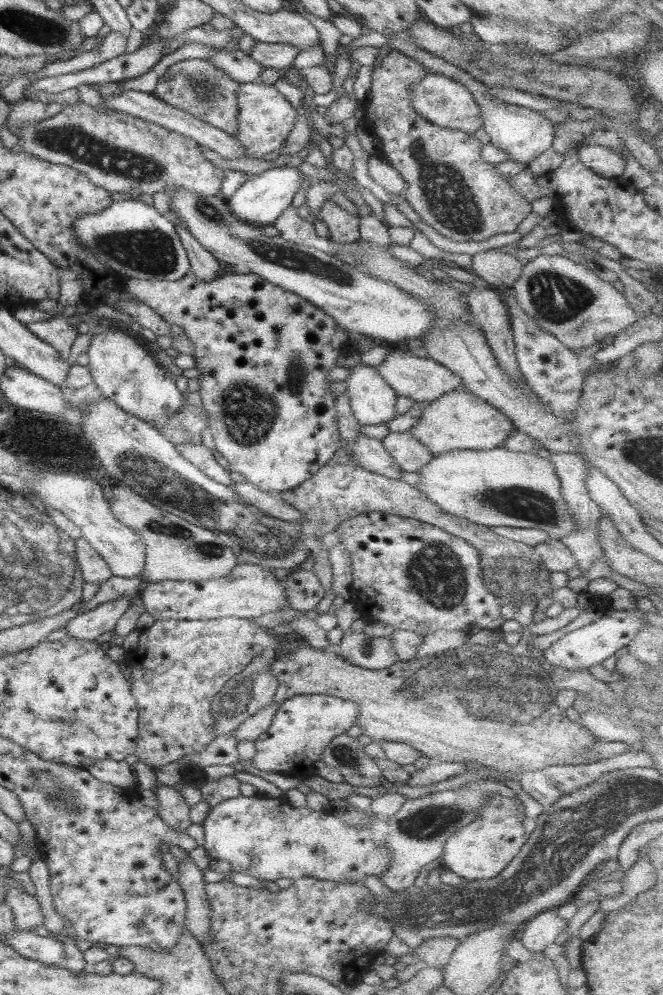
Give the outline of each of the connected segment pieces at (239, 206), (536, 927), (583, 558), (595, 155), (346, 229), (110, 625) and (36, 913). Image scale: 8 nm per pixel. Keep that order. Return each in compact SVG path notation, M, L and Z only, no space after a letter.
M284 165L251 175L247 181L227 200L232 214L241 221L260 228L272 225L292 204L292 199L300 188L302 171L296 167Z
M546 910L521 927L518 940L527 950L543 952L546 946L556 942L556 938L568 927L567 923L556 910Z
M571 452L550 453L549 461L553 465L554 472L560 482L560 496L566 502L566 506L568 506L568 510L570 510L570 514L572 514L572 518L577 524L576 531L572 535L560 540L572 552L572 556L576 557L577 568L586 572L596 558L605 556L601 544L599 544L600 508L592 498L589 498L588 489L586 489L588 468L578 455Z
M584 145L577 150L580 160L596 174L609 179L622 178L626 164L623 153L601 145Z
M332 200L326 201L318 213L309 213L309 216L310 222L313 222L315 217L324 221L329 228L328 238L336 243L351 243L360 239L358 230L360 216L351 214Z
M118 597L86 614L77 615L64 628L72 638L95 641L104 632L114 631L118 620L128 611L131 599Z
M7 888L5 902L14 915L13 921L18 930L32 931L37 926L42 926L44 915L35 896L26 893L24 888Z

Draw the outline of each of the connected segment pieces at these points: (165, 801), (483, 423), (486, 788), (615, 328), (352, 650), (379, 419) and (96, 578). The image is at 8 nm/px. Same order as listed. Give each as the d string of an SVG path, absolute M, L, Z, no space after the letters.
M158 783L155 791L156 800L159 802L159 817L169 825L172 830L185 831L190 824L189 812L184 796L174 787Z
M453 390L440 396L440 398L428 402L422 413L422 417L418 419L418 423L412 427L409 433L417 438L433 456L440 456L445 452L452 450L490 450L494 447L500 447L504 444L504 441L511 436L515 426L512 421L502 414L497 408L494 408L491 404L488 404L485 400L482 400L479 396L473 395L466 390Z
M484 777L457 789L428 793L424 797L414 799L407 798L402 808L396 814L388 816L386 820L371 820L368 810L356 811L354 807L346 803L345 799L331 801L331 806L335 815L353 827L366 825L373 830L377 841L384 845L392 855L388 868L380 878L390 890L403 892L413 886L414 880L426 864L435 863L443 856L443 848L450 835L479 817L479 810L487 802L485 796L493 792L508 798L515 796L510 787Z
M538 255L521 270L519 279L512 287L516 290L520 308L532 317L544 330L553 334L562 344L574 351L600 343L606 336L616 336L642 317L629 305L626 297L615 290L611 283L598 277L585 263L576 263L561 255Z
M348 629L342 635L340 651L344 659L362 668L383 669L397 661L390 637L369 637L364 629Z
M357 365L345 382L352 414L361 425L387 424L395 418L398 395L375 367Z
M84 538L76 540L76 561L80 567L81 578L86 583L102 584L113 574L106 561L104 561Z

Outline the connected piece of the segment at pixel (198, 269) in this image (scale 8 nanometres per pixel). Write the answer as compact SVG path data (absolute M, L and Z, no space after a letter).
M170 212L167 219L175 226L179 239L186 249L190 268L190 273L204 282L211 281L218 277L220 270L220 260L214 258L185 227L185 224L178 218L176 213Z

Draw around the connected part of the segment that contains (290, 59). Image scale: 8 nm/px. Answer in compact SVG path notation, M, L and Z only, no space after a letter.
M254 42L245 45L248 56L264 68L272 68L276 71L286 70L293 66L299 50L286 43L262 43Z

